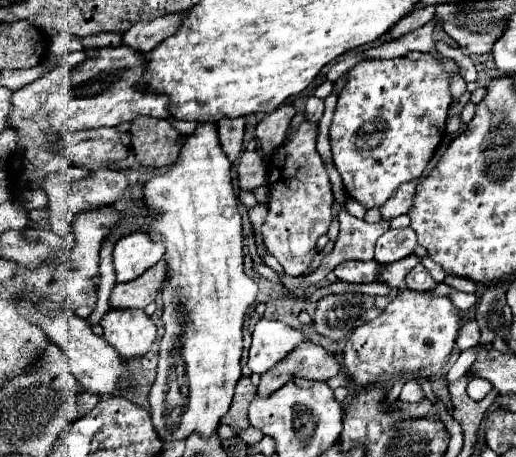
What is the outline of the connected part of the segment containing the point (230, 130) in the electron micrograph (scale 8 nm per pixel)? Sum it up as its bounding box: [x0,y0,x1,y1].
[216,119,244,161]

